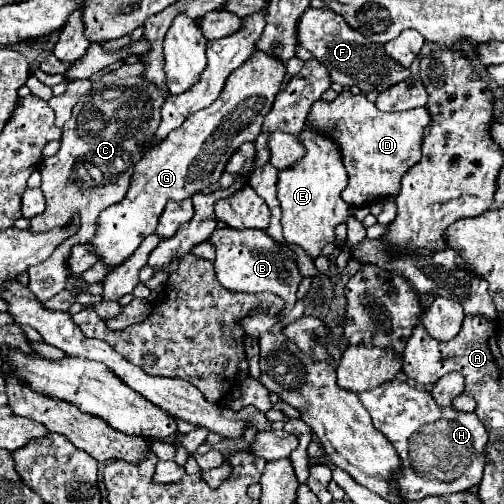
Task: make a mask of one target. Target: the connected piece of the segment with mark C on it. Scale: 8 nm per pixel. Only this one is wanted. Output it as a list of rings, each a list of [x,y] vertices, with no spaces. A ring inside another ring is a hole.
[[[112,74],[102,76],[102,80],[92,84],[92,90],[84,94],[74,110],[72,118],[62,128],[62,146],[58,154],[42,162],[42,192],[46,196],[46,210],[30,218],[30,232],[48,232],[50,228],[62,228],[78,216],[80,226],[70,240],[62,242],[42,264],[28,268],[28,288],[38,296],[38,300],[50,300],[62,292],[72,278],[68,272],[66,258],[70,258],[70,248],[90,242],[96,236],[98,216],[110,204],[124,200],[134,166],[142,156],[138,156],[138,144],[148,142],[158,124],[160,108],[168,94],[158,92],[150,80],[142,76],[136,78],[116,78]],[[76,170],[90,170],[90,184],[86,184]]]

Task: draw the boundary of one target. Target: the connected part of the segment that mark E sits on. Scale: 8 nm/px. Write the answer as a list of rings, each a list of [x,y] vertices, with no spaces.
[[[304,128],[300,132],[300,140],[306,146],[306,156],[294,168],[282,170],[278,174],[278,200],[282,204],[282,234],[284,234],[284,240],[288,244],[300,246],[310,258],[318,258],[322,248],[328,242],[334,242],[334,228],[338,224],[346,222],[348,216],[352,216],[352,208],[340,198],[340,192],[348,184],[348,176],[346,176],[346,170],[342,166],[338,146],[334,142],[330,142],[326,136],[322,136],[318,132],[312,132],[308,128]]]

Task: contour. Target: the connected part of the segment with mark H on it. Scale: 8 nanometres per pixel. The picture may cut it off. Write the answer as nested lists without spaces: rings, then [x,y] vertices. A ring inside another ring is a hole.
[[[396,378],[380,384],[374,390],[362,392],[360,400],[362,400],[364,408],[368,410],[368,414],[372,416],[374,426],[392,442],[398,456],[402,458],[402,470],[398,476],[402,498],[422,500],[430,494],[444,496],[444,494],[470,490],[472,486],[480,484],[484,462],[486,462],[484,446],[488,442],[488,434],[486,434],[484,424],[478,420],[478,416],[474,412],[466,414],[466,412],[458,412],[454,408],[438,408],[436,402],[432,400],[430,392],[424,392],[424,390],[410,386],[408,382],[400,382]]]

